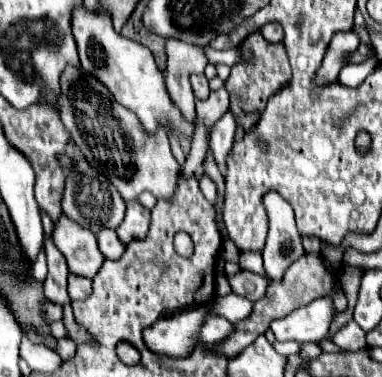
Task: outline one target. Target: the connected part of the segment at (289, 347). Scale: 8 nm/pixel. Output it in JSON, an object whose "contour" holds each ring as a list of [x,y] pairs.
{"contour":[[[275,342],[273,344],[273,348],[279,352],[279,354],[283,354],[283,356],[291,356],[291,354],[299,354],[299,350],[301,350],[301,344],[297,344],[297,342]]]}

